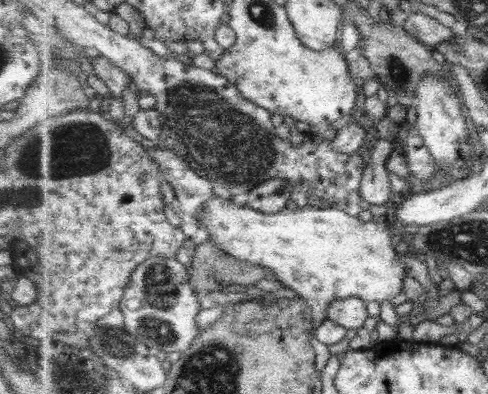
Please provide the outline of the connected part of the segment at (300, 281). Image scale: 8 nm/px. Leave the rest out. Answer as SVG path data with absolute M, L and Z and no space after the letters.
M212 198L203 207L203 216L198 219L209 232L209 239L232 257L242 261L263 265L275 273L274 279L290 287L303 298L311 308L315 327L327 319L329 307L337 299L357 297L366 302L392 301L404 287L404 263L392 245L392 234L384 219L362 222L358 216L336 208L284 208L278 213L262 213L243 204L235 198Z

